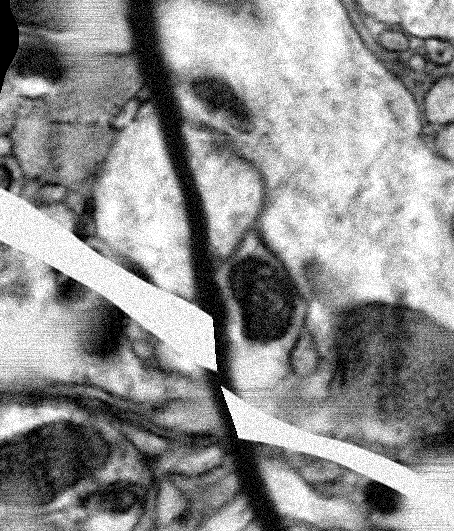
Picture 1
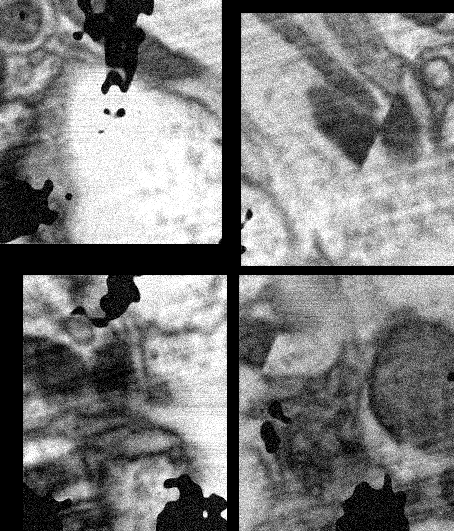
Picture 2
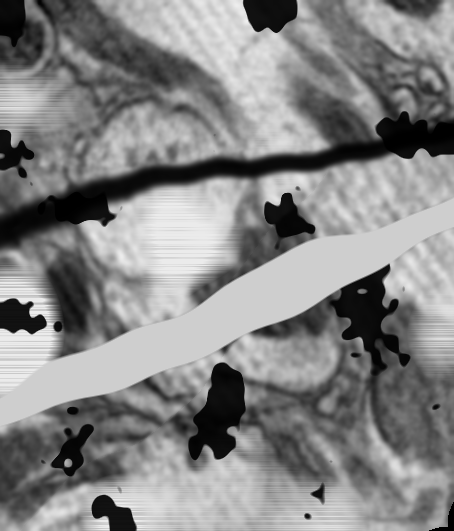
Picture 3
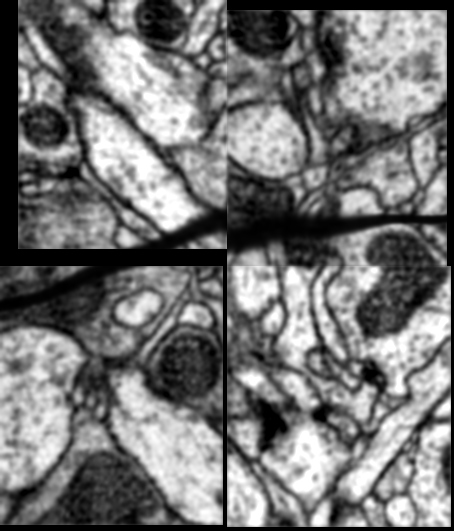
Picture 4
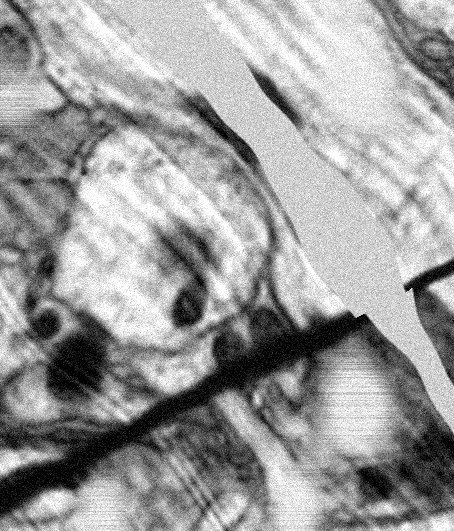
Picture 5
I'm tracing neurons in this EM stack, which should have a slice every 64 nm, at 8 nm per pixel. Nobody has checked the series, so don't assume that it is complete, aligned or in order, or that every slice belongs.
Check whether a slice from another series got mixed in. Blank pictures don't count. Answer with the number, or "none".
4

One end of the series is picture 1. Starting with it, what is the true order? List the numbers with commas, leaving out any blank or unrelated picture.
1, 5, 3, 2

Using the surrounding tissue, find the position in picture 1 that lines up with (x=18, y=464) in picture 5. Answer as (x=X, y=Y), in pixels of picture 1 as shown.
(x=39, y=422)

